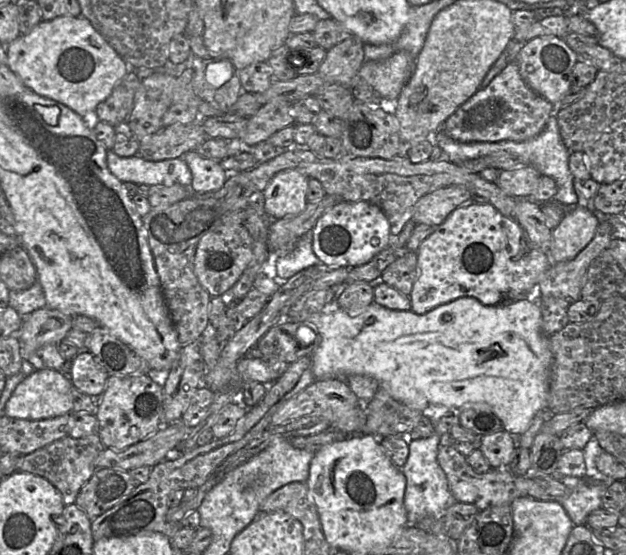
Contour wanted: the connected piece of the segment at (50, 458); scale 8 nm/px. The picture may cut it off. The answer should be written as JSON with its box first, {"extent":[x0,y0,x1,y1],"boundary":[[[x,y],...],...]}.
{"extent":[17,434,105,505],"boundary":[[[98,434],[81,438],[65,436],[32,453],[20,456],[17,471],[44,477],[60,490],[64,505],[70,505],[75,503],[80,489],[96,470],[95,460],[105,448]]]}

